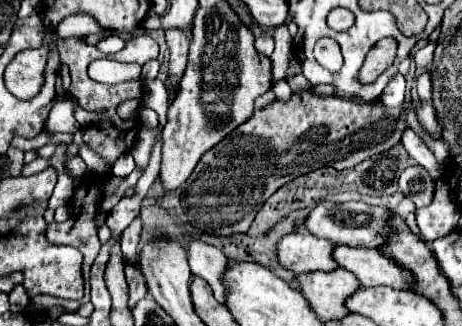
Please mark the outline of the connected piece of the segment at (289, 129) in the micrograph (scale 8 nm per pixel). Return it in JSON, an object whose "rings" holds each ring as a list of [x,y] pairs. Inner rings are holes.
{"rings":[[[311,89],[297,91],[291,95],[289,103],[273,101],[269,107],[255,109],[255,115],[245,121],[237,131],[227,135],[217,147],[209,149],[203,157],[201,163],[197,163],[195,171],[191,177],[181,185],[183,195],[181,195],[181,205],[183,211],[193,227],[197,227],[203,233],[217,235],[217,237],[229,237],[233,233],[245,233],[257,211],[263,207],[263,203],[285,183],[293,181],[299,175],[305,175],[309,171],[321,169],[321,167],[333,167],[337,171],[355,167],[357,163],[389,151],[401,141],[403,131],[409,127],[403,115],[403,109],[411,107],[417,115],[417,121],[421,127],[433,137],[441,139],[441,123],[437,123],[437,113],[433,111],[433,103],[429,101],[403,101],[399,107],[389,109],[379,103],[369,103],[369,105],[359,105],[353,101],[343,101],[337,97],[319,97]]]}

